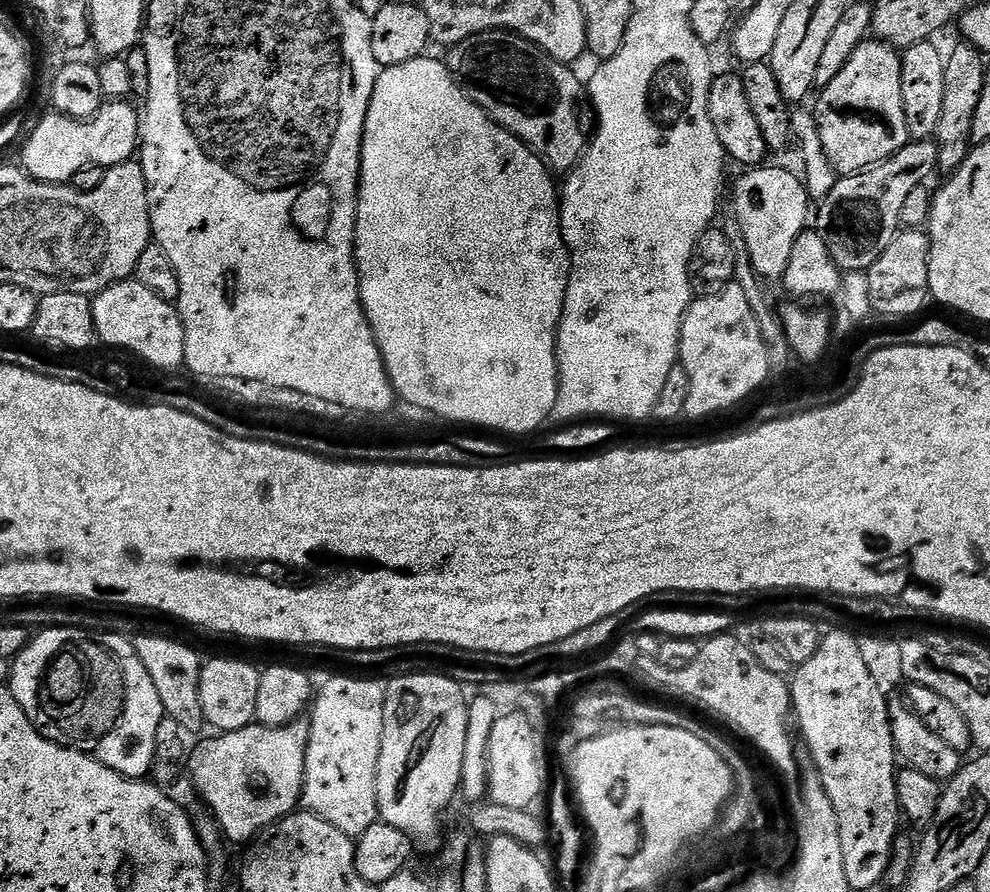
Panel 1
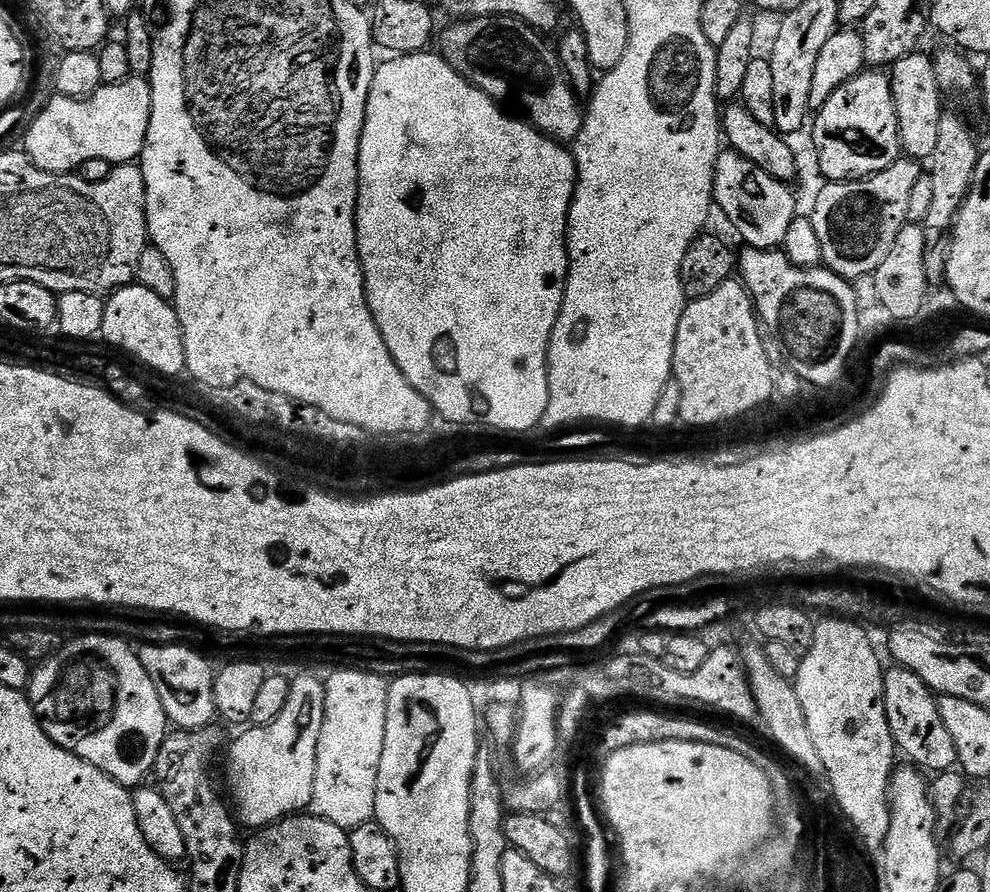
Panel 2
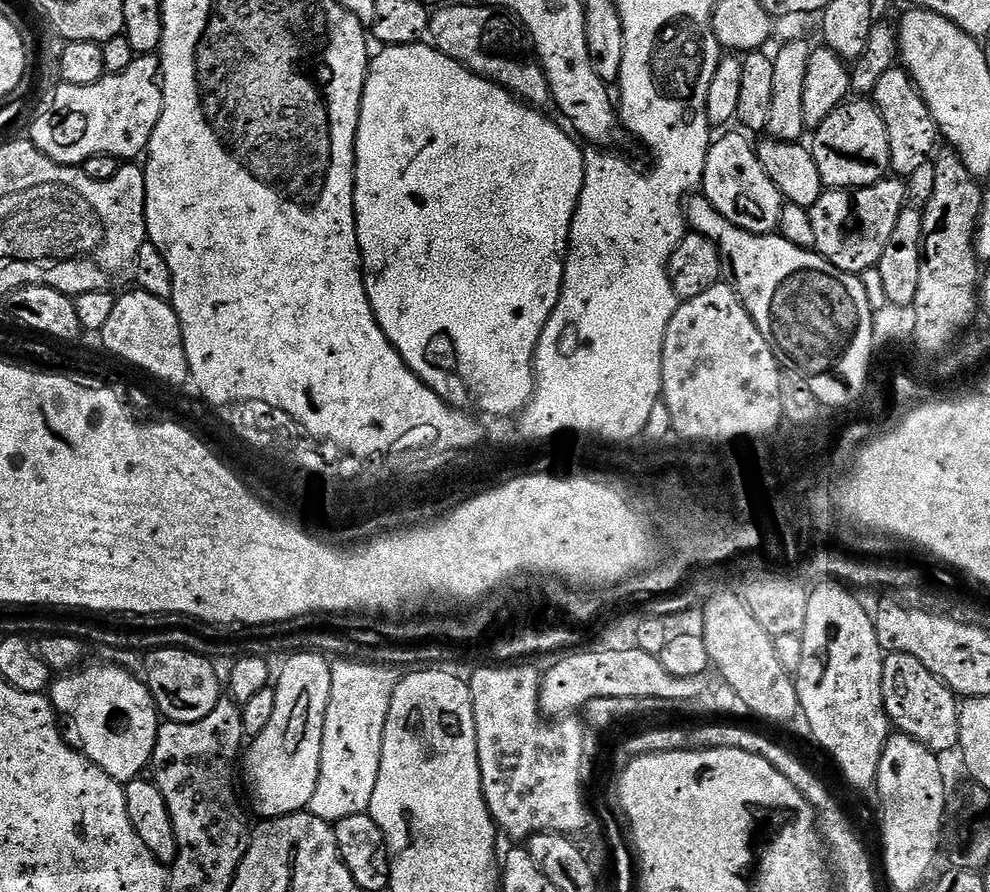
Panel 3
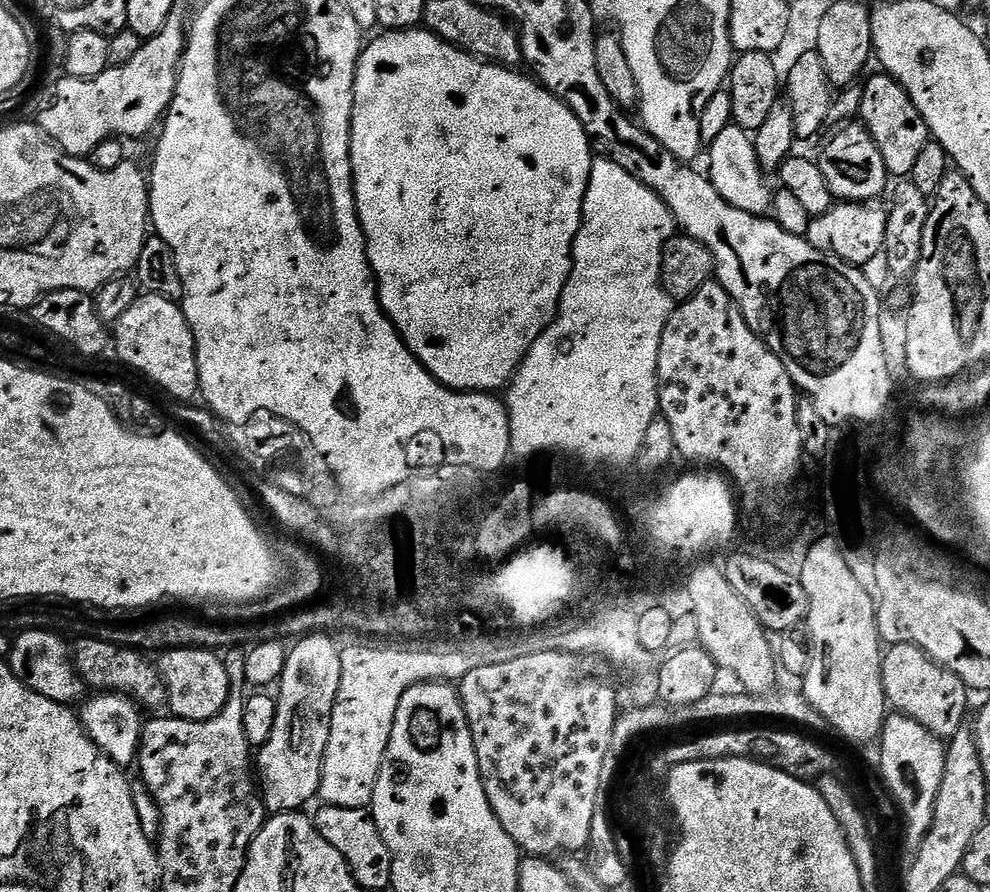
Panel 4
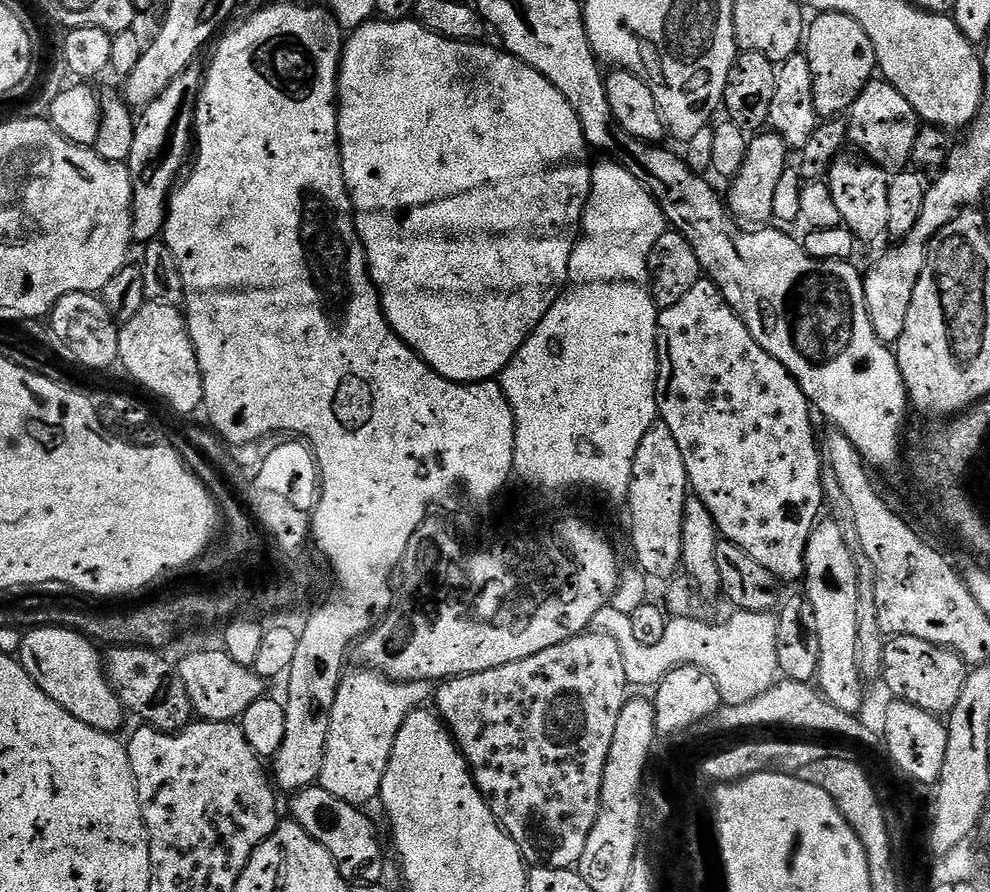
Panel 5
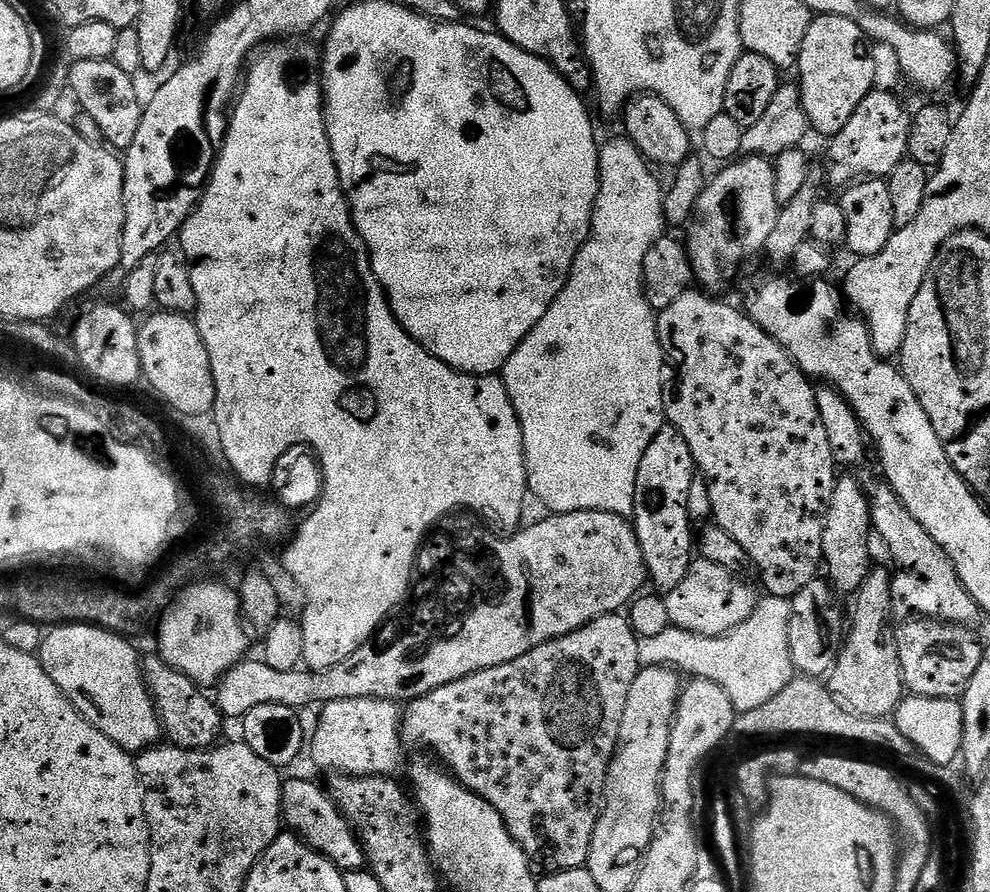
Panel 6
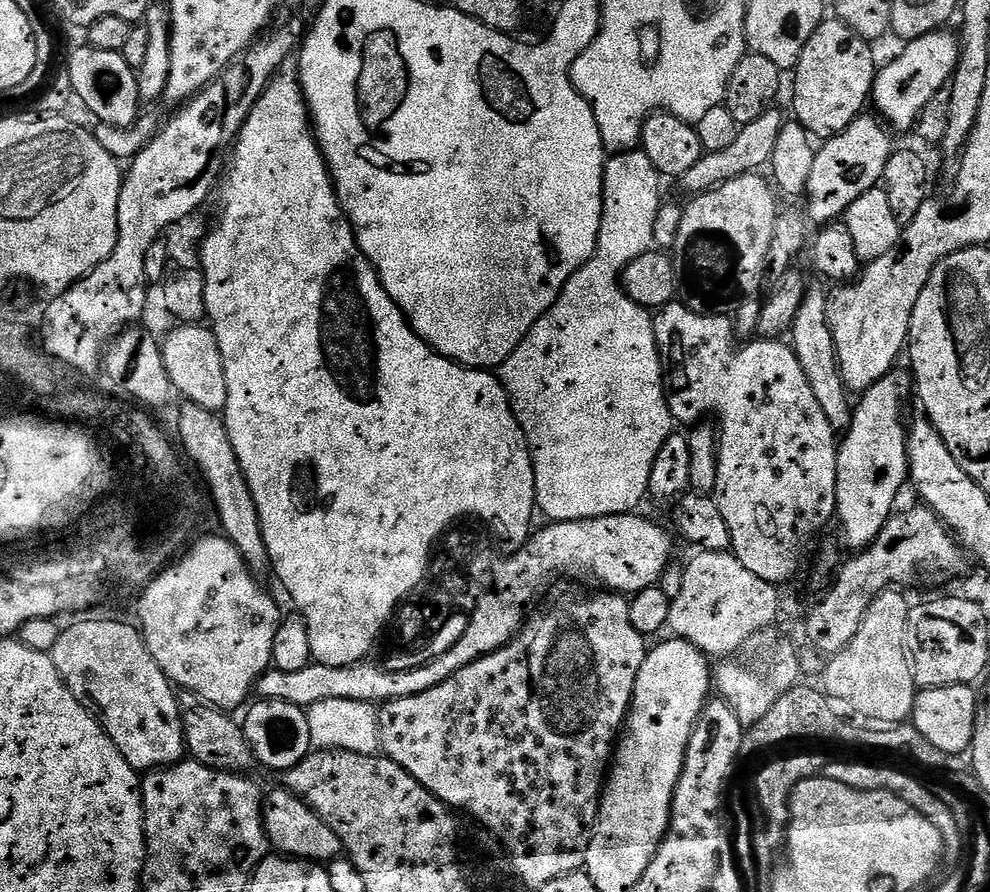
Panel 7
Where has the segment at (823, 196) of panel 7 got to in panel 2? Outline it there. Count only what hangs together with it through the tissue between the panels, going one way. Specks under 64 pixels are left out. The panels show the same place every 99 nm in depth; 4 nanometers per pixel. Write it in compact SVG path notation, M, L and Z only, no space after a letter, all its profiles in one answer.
M924 50L911 52L906 54L906 58L898 58L898 62L892 64L890 79L894 110L898 110L898 130L903 155L909 160L926 162L934 154L940 124L946 111L945 93L938 82L936 61L931 55L927 56Z

